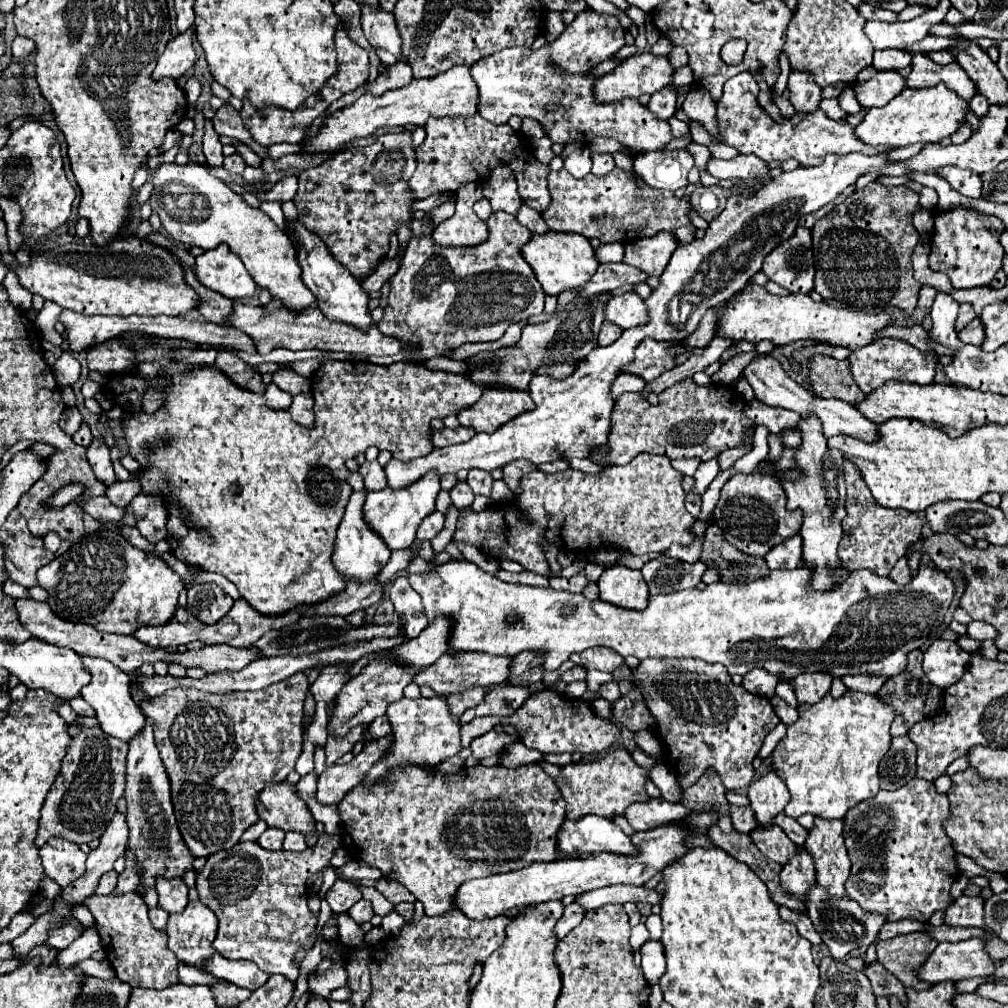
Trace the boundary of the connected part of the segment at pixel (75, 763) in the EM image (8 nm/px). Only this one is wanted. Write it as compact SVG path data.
M83 728L77 736L73 736L67 756L61 762L59 776L41 808L35 838L37 848L41 848L51 836L61 836L75 844L89 844L91 840L101 838L117 812L117 800L125 790L125 756L127 744L103 734L101 728Z

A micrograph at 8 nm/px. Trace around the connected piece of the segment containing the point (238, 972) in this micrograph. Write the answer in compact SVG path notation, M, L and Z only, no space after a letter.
M217 952L211 954L211 958L205 962L203 970L215 978L227 980L231 984L237 984L247 990L257 990L267 982L267 974L263 974L253 962L247 960L227 960L219 956Z

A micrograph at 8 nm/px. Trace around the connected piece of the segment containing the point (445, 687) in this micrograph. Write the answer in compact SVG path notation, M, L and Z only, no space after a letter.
M449 652L443 654L433 666L429 666L427 670L419 672L419 676L415 676L415 684L423 686L431 686L437 694L449 696L455 694L455 690L469 690L475 686L493 686L493 684L505 684L511 678L511 664L513 658L511 656L491 656L491 654L457 654L451 656Z

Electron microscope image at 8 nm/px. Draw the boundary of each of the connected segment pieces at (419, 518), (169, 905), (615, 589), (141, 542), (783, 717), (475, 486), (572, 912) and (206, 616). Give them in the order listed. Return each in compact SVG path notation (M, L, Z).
M435 470L427 472L423 478L419 478L415 484L407 486L407 488L383 488L379 492L369 492L367 494L367 502L365 502L365 520L367 524L385 540L385 544L391 550L401 550L401 548L409 548L415 540L415 532L419 528L419 524L423 522L425 516L429 516L431 512L435 512L435 500L437 494L441 490L439 484L439 474Z
M157 878L155 890L159 894L159 906L169 914L183 912L187 906L187 886L183 878Z
M611 566L599 578L601 600L625 610L647 608L647 584L643 582L641 570L631 570L625 566Z
M125 527L121 530L121 534L130 544L145 552L152 552L154 550L155 545L145 540L135 527Z
M776 694L770 698L770 702L776 710L776 714L779 716L781 722L786 725L791 725L798 720L798 709L787 705L787 703Z
M471 470L469 476L467 476L467 484L471 486L471 490L473 490L475 494L489 496L489 494L491 494L493 478L491 478L489 472L483 472L483 470Z
M577 902L565 906L565 912L563 912L561 920L555 924L555 932L557 932L557 936L563 938L563 936L567 936L575 926L579 926L581 920L585 918L585 912L587 912L587 910L583 910L583 906L579 906Z
M213 582L195 584L187 590L187 610L205 624L215 624L233 606L233 600Z

